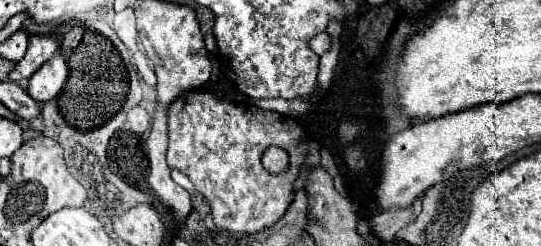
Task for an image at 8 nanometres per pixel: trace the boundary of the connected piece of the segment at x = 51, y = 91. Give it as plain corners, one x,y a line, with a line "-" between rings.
57,53
41,69
37,69
37,73
29,79
27,93
33,99
37,99
39,103
51,101
61,93
67,75
69,75
69,69
67,69
65,57
61,53

